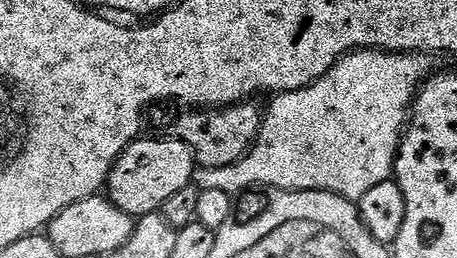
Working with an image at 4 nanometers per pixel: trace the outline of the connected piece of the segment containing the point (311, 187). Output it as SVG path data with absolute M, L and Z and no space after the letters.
M364 49L352 51L338 59L315 83L296 91L276 94L271 108L266 108L263 125L250 153L228 167L196 166L192 184L200 191L218 189L238 197L252 189L276 191L328 191L346 199L357 201L369 189L395 174L395 159L399 156L399 143L407 126L415 92L424 79L432 74L432 56L427 53L400 53Z

